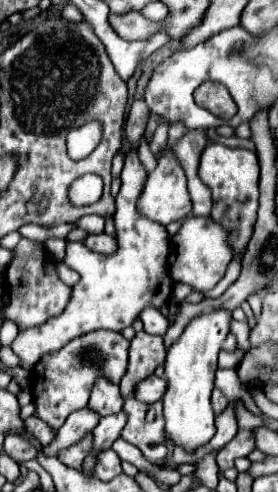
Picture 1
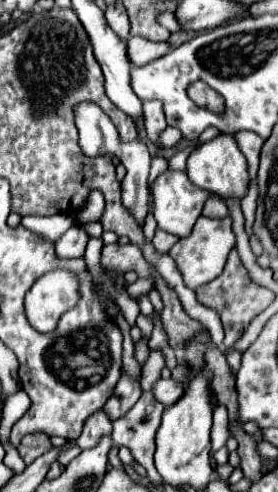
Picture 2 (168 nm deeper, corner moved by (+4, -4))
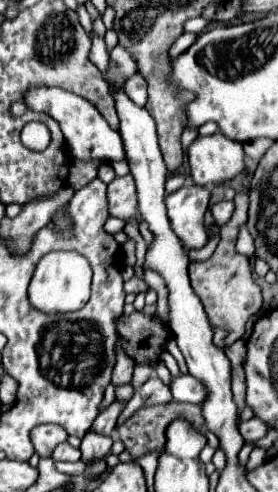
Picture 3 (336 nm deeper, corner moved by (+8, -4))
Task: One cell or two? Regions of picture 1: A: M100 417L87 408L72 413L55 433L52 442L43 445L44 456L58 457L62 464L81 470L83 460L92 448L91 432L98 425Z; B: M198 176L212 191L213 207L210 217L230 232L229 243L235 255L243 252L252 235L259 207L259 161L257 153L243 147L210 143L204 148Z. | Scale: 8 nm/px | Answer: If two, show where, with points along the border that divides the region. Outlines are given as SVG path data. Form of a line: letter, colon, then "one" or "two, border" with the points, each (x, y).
A: two, border (90, 433), (78, 443), (73, 443), (66, 447), (57, 456)
B: one

